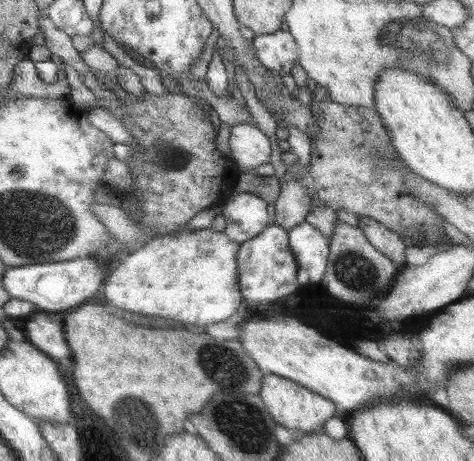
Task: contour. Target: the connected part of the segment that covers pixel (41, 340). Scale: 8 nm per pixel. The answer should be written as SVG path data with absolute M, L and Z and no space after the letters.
M38 314L34 320L26 322L26 334L30 342L35 343L44 354L49 354L56 360L70 358L70 346L66 346L67 339L64 322L56 314Z

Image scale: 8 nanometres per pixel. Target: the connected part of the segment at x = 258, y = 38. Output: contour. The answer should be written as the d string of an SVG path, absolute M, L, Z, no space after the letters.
M286 29L270 34L255 34L252 45L259 62L276 75L290 75L299 60L298 45Z

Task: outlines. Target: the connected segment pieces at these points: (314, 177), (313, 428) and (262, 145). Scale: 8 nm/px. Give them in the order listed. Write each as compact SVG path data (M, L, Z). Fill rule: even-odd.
M319 88L314 94L314 100L310 106L311 112L319 123L320 135L312 141L311 162L302 165L302 162L287 165L287 172L284 181L280 181L281 191L279 197L274 201L274 214L272 214L272 225L284 227L292 230L296 225L302 225L307 220L308 214L320 206L319 202L327 204L332 210L345 210L357 217L370 217L378 220L384 226L390 227L402 238L412 239L414 246L428 246L444 243L442 236L448 236L444 232L444 227L438 221L444 221L439 212L428 207L422 198L412 196L407 193L406 182L403 182L403 174L410 168L399 158L399 154L392 147L391 132L387 130L383 119L370 108L360 108L360 106L344 106L343 103L335 102L331 98L331 92ZM384 155L389 164L383 168L375 166L375 158Z
M270 373L263 377L259 393L272 418L282 426L295 429L298 434L322 432L322 426L326 424L328 418L336 416L335 402L331 399L324 398L307 386L277 374Z
M236 124L230 130L230 155L240 172L270 163L272 142L256 124Z

